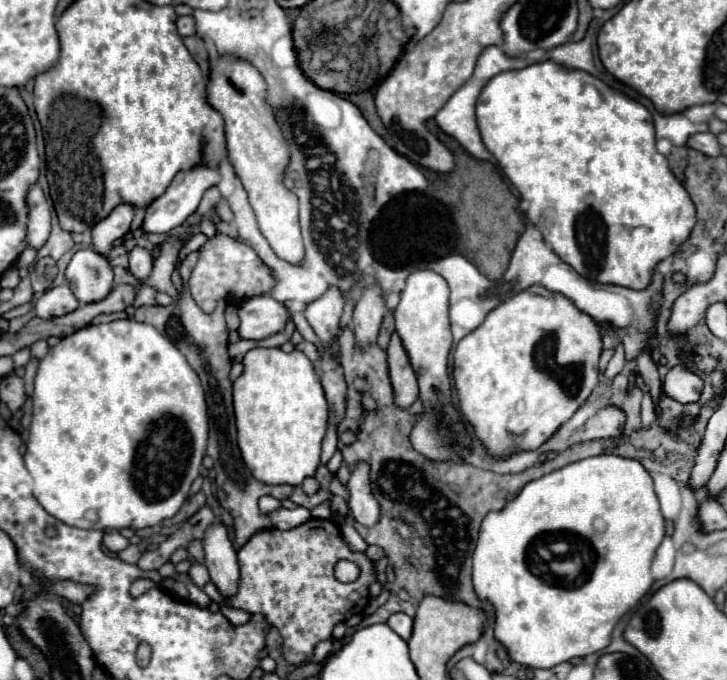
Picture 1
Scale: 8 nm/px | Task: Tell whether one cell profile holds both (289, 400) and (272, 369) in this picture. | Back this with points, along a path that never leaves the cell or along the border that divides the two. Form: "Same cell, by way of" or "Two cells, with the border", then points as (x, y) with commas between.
Same cell, by way of (284, 383)

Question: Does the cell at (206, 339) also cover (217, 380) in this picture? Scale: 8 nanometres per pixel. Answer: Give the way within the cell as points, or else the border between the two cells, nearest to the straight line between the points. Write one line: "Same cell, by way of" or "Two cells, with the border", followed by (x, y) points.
Same cell, by way of (215, 358)

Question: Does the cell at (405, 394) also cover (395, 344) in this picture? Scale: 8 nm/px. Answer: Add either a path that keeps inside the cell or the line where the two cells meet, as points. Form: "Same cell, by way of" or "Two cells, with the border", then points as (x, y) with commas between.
Same cell, by way of (396, 369)

